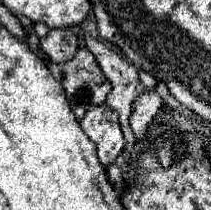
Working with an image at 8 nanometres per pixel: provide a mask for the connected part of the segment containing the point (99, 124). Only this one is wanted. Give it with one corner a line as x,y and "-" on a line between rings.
94,105
86,111
80,125
86,135
92,137
92,141
96,143
100,163
104,167
114,163
114,159
124,149
124,137
116,111
112,111
108,105

